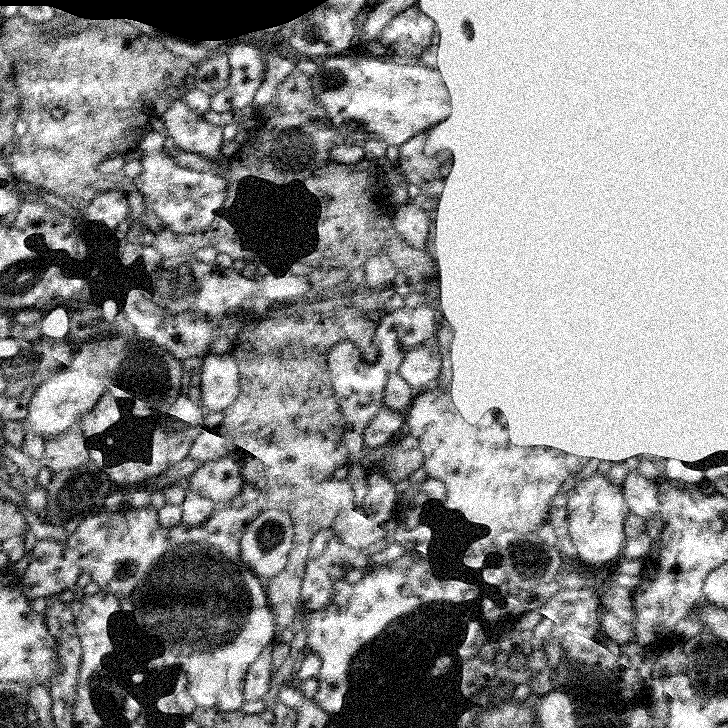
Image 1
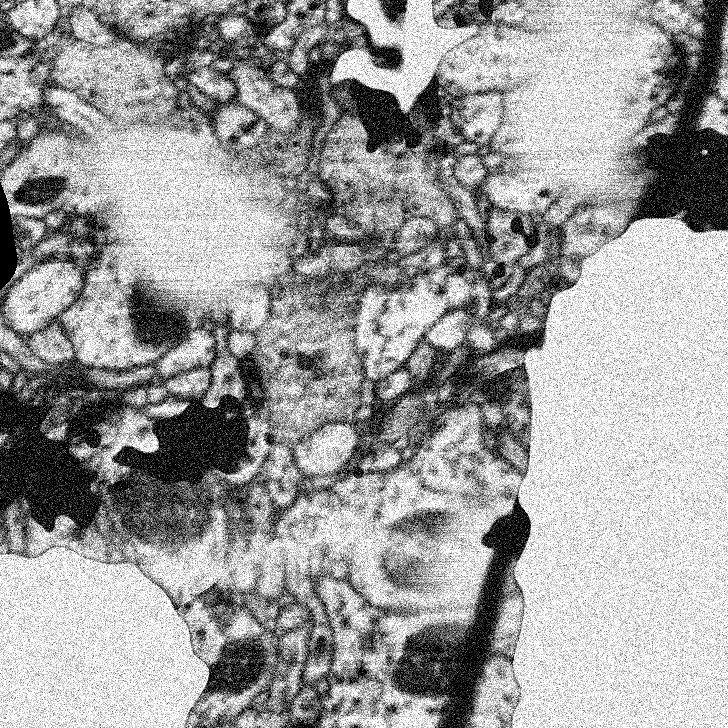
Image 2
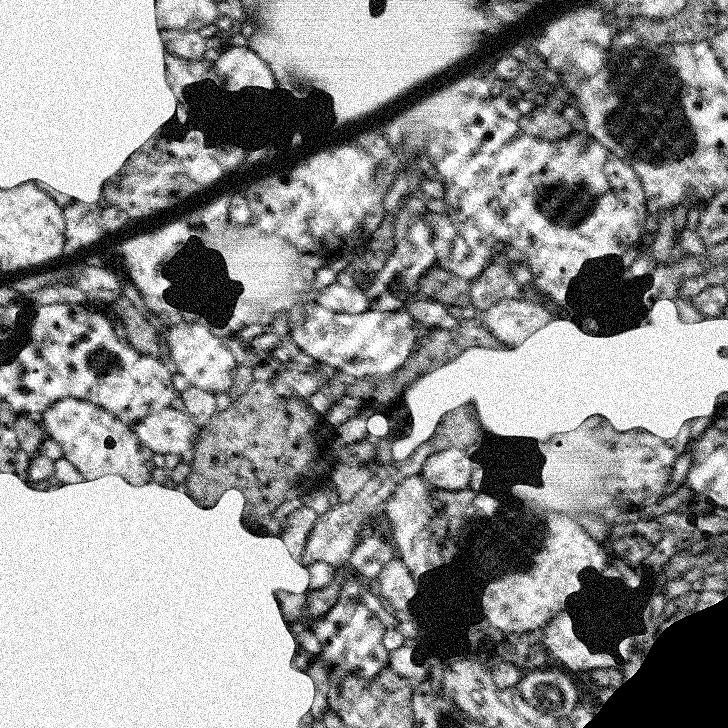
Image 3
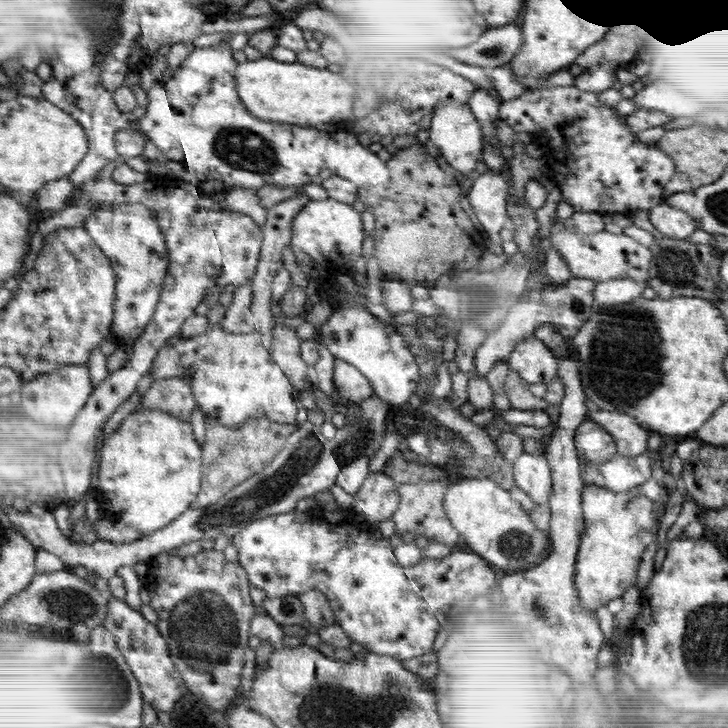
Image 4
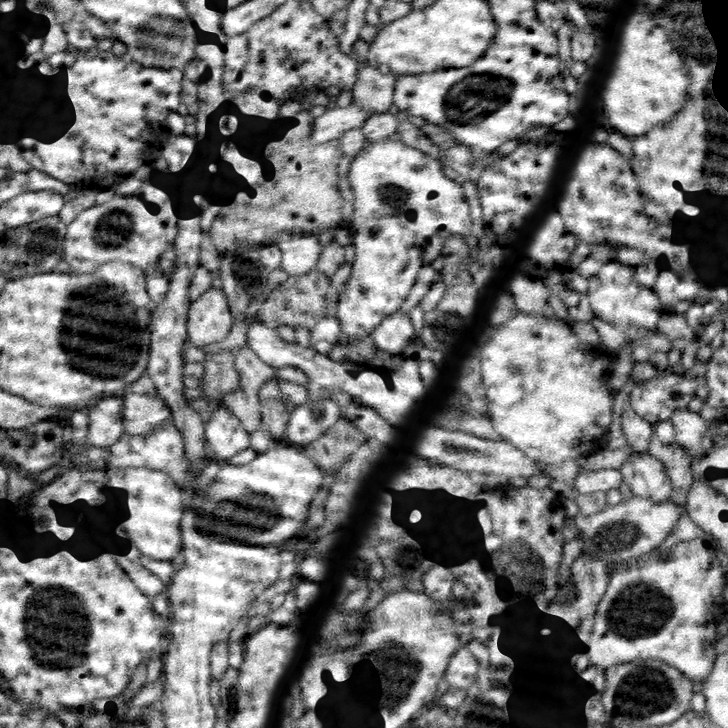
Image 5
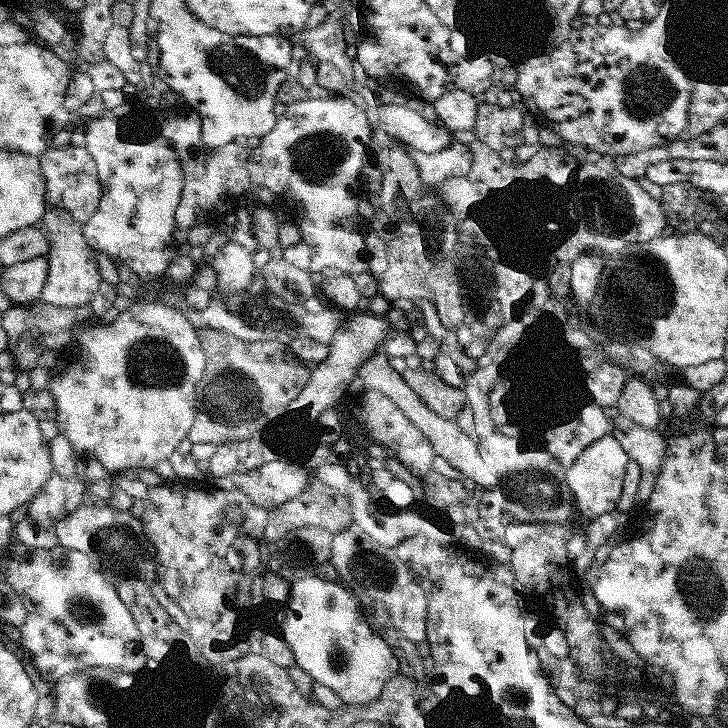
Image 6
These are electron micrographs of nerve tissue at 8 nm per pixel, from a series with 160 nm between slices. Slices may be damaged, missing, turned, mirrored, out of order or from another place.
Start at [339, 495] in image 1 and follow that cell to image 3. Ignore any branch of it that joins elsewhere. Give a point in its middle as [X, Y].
[527, 328]

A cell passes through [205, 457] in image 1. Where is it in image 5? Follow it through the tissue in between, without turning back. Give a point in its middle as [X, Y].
[105, 425]

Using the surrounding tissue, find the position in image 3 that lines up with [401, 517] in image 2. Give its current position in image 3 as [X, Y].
[544, 225]

